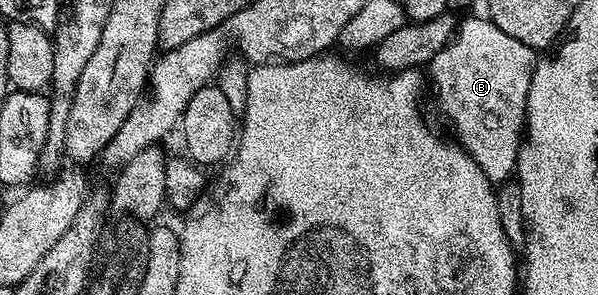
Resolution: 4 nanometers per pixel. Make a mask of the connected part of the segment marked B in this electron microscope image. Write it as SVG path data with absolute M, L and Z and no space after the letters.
M470 17L457 26L447 45L428 63L428 81L434 84L443 115L454 124L457 144L482 168L491 183L506 183L515 176L518 167L518 146L524 140L528 87L532 83L536 53L520 43L520 39L512 39L512 35L500 31L493 21L482 17Z

